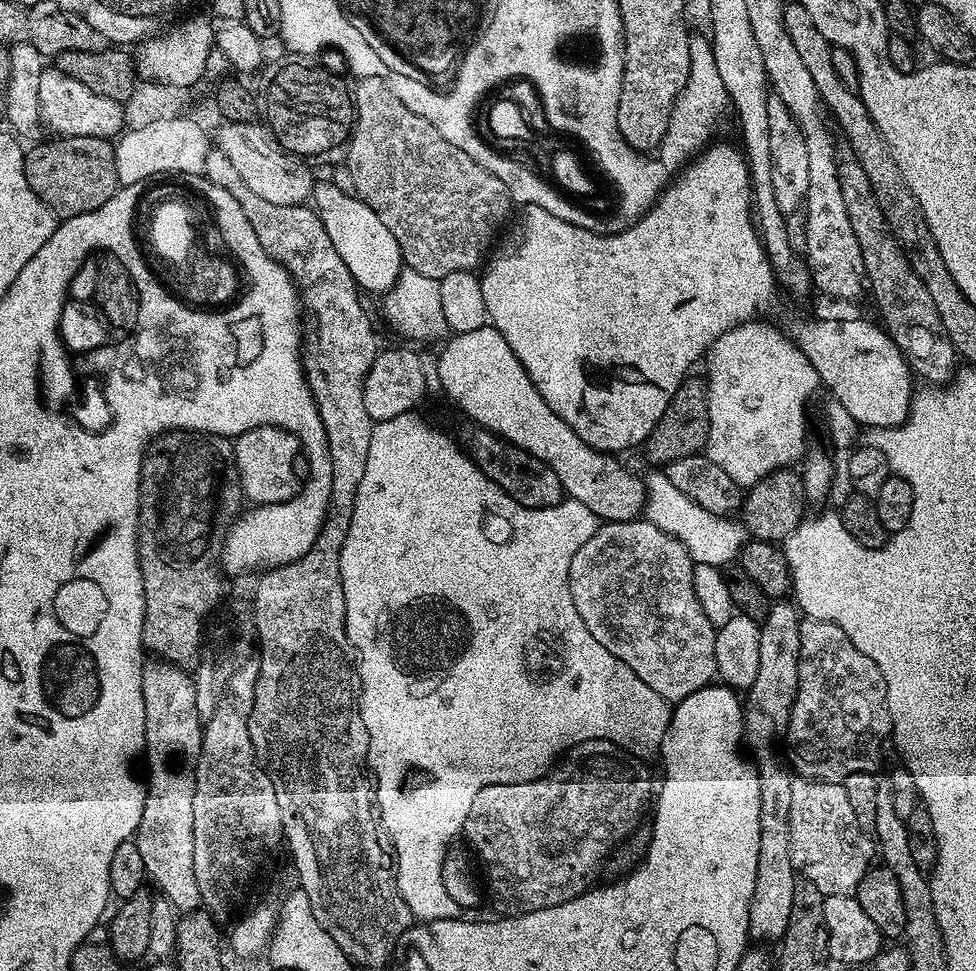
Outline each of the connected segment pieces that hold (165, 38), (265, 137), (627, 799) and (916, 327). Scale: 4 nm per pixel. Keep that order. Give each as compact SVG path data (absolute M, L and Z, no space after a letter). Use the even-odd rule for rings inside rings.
M196 16L174 27L170 32L155 35L141 43L136 53L137 75L143 81L157 82L168 86L191 89L204 74L208 58L215 43L215 29L212 22Z
M229 120L221 123L221 128L214 132L214 144L230 158L234 170L261 198L266 202L275 202L278 206L294 206L304 204L311 197L314 175L307 168L305 161L291 152L284 151L276 137L263 123L234 122Z
M584 740L578 744L575 745L573 748L569 748L566 755L559 761L558 766L553 767L551 771L549 771L547 774L540 776L536 780L518 780L515 782L502 782L498 786L486 786L482 790L478 790L478 795L474 798L474 803L470 805L470 814L466 814L466 822L464 823L464 830L462 833L463 839L468 839L470 843L472 843L472 848L474 851L477 852L478 855L480 855L480 860L482 863L485 864L486 867L488 867L488 884L486 880L486 888L488 891L488 888L490 891L492 891L492 896L494 899L497 900L498 903L500 903L501 913L503 913L504 916L521 916L522 914L530 914L534 910L546 910L550 906L562 906L562 902L570 902L574 898L578 898L581 896L583 892L588 891L589 888L593 887L597 883L596 875L600 872L600 867L604 864L604 859L607 858L608 855L611 854L612 848L616 848L619 846L620 843L623 842L624 839L627 838L628 835L631 834L632 831L635 830L636 827L640 824L640 811L644 808L644 803L651 801L654 796L654 780L652 784L652 776L650 773L648 773L648 768L643 759L639 756L634 756L631 754L625 755L625 753L622 751L622 749L617 746L616 743L612 743L609 740Z
M841 159L838 163L838 182L842 186L842 202L846 202L846 214L854 229L854 238L858 238L858 250L862 250L866 284L870 292L872 288L872 300L880 315L879 323L890 339L904 351L908 357L908 367L919 379L921 376L929 385L943 386L958 371L956 348L938 318L938 306L934 306L930 290L926 290L922 278L914 274L904 249L889 228L882 214L882 206L878 206L878 198L870 186L870 178L866 178L856 159L847 159Z

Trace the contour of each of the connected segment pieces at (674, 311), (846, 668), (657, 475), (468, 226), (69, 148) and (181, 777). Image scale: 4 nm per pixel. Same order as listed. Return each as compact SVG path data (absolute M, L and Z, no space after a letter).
M709 143L695 159L685 163L679 169L680 177L665 187L656 197L655 204L641 215L640 220L620 232L592 232L590 228L574 226L569 220L560 217L558 212L542 210L542 206L533 204L523 205L515 213L516 221L515 216L511 221L512 229L510 224L503 233L505 236L504 241L503 236L499 241L500 249L498 244L479 273L482 297L491 327L498 329L502 338L510 342L510 350L518 354L518 362L522 362L526 374L530 374L530 382L534 382L534 386L538 386L538 394L546 398L546 406L550 406L550 410L554 410L554 414L558 414L558 418L562 418L562 422L566 422L566 426L570 426L570 430L574 430L574 434L578 434L578 438L586 442L586 446L599 452L621 454L627 448L639 449L666 414L666 406L670 406L670 398L674 398L680 383L688 379L695 369L692 367L699 360L701 363L712 343L726 334L726 330L739 324L747 324L749 320L755 320L764 314L760 312L771 306L772 299L778 293L776 275L772 273L768 255L764 252L764 244L760 241L760 234L754 223L752 175L748 173L747 159L737 145L735 148L732 144L716 143Z
M801 619L798 688L786 737L791 767L803 779L825 780L827 784L843 782L855 772L875 773L880 764L880 743L889 739L891 731L892 716L886 702L886 682L880 679L878 666L874 666L874 662L870 662L870 658L866 658L850 638L846 638L843 630L834 626L834 622Z
M652 470L646 476L646 495L644 498L643 515L658 530L670 534L690 554L693 565L705 564L723 569L731 565L740 555L740 549L749 539L748 530L739 519L712 514L710 510L702 510L698 502L686 498L670 478L662 470Z
M361 76L355 83L354 127L346 145L346 167L352 175L355 195L382 218L382 226L386 226L386 230L394 234L394 242L398 242L405 265L418 270L418 274L439 282L455 271L479 269L514 208L502 178L490 174L490 170L478 166L470 154L462 154L458 146L446 142L422 114L414 114L414 110L407 108L382 78Z
M62 136L48 139L52 140L41 139L25 151L24 173L26 182L30 182L30 190L34 190L34 194L38 194L40 201L56 213L57 217L69 220L78 214L90 214L117 192L116 149L111 139L103 140L93 136Z
M152 658L149 664L143 665L143 669L142 702L146 710L143 755L148 756L148 780L146 776L142 822L134 839L142 854L147 879L160 887L159 895L172 901L177 913L194 912L202 904L198 878L194 878L196 774L192 759L200 755L202 735L195 682L181 665L159 658Z

